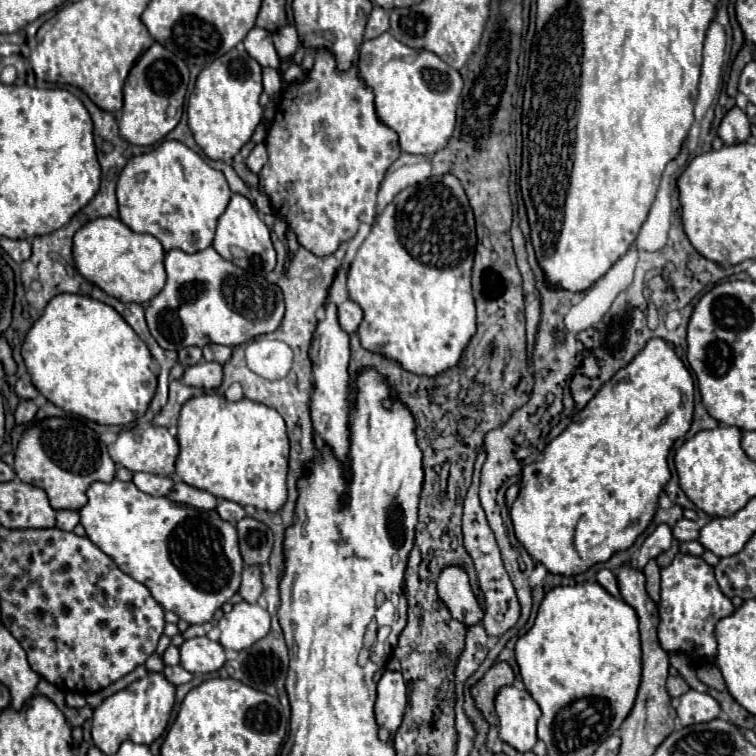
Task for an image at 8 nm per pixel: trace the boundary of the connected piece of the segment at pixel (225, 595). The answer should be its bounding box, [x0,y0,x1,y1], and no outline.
[79,480,243,624]

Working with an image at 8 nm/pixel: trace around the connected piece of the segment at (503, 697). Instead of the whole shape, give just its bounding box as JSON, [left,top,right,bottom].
[495,686,541,752]

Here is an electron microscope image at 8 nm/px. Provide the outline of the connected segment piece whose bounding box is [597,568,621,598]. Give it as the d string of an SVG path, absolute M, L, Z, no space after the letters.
M599 570L597 572L597 582L611 594L611 596L615 596L615 598L621 598L619 596L619 588L617 588L617 578L613 576L613 572L611 570Z

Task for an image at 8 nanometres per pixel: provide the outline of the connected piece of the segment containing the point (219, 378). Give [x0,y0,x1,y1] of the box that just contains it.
[183,362,223,390]

